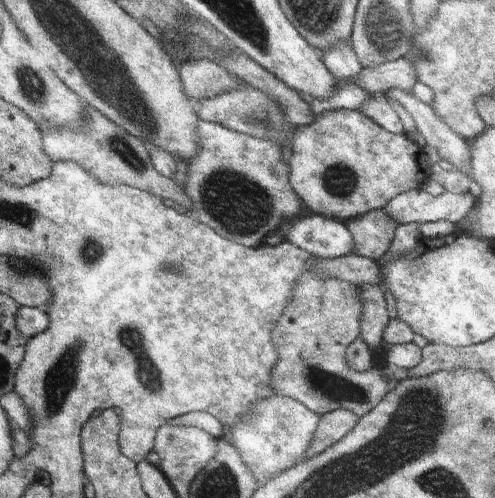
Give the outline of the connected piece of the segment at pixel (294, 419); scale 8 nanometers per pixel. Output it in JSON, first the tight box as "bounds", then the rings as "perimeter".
{"bounds":[230,394,319,481],"perimeter":[[[274,394],[257,403],[253,414],[233,427],[230,444],[235,446],[256,481],[270,480],[284,469],[306,459],[303,454],[315,435],[318,421],[319,415],[300,401]]]}

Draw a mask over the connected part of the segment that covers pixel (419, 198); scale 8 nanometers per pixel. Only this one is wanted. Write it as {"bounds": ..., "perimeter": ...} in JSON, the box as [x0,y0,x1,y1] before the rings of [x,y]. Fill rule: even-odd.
{"bounds":[382,188,476,224],"perimeter":[[[416,188],[395,196],[382,210],[398,224],[432,221],[459,223],[476,206],[475,199],[470,192],[455,195],[445,191],[435,197],[423,188]]]}

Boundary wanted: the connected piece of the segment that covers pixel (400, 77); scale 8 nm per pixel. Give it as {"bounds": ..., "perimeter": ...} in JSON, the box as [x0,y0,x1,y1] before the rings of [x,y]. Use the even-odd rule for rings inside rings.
{"bounds":[355,58,418,95],"perimeter":[[[399,58],[372,68],[363,67],[355,81],[370,95],[385,93],[390,89],[413,94],[413,86],[418,82],[416,69],[410,59]]]}

